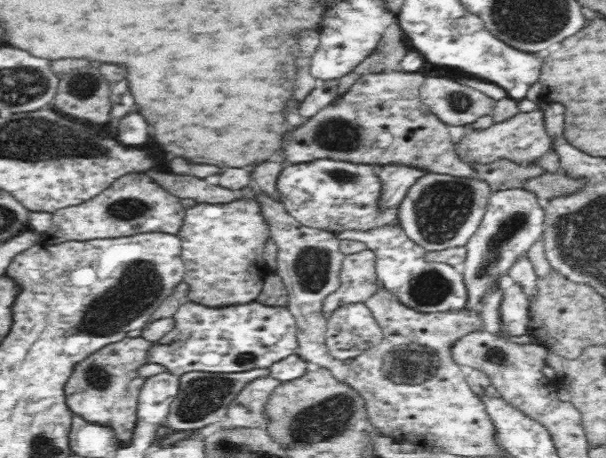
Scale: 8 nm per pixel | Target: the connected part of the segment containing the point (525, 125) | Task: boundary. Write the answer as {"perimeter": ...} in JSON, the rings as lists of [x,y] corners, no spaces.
{"perimeter":[[[539,107],[529,113],[519,112],[507,121],[494,123],[493,127],[489,127],[485,131],[465,128],[459,142],[455,143],[459,156],[467,163],[471,163],[473,160],[492,162],[501,156],[505,156],[519,166],[531,166],[533,161],[540,159],[552,146],[553,136],[547,132],[545,111],[539,109]]]}

